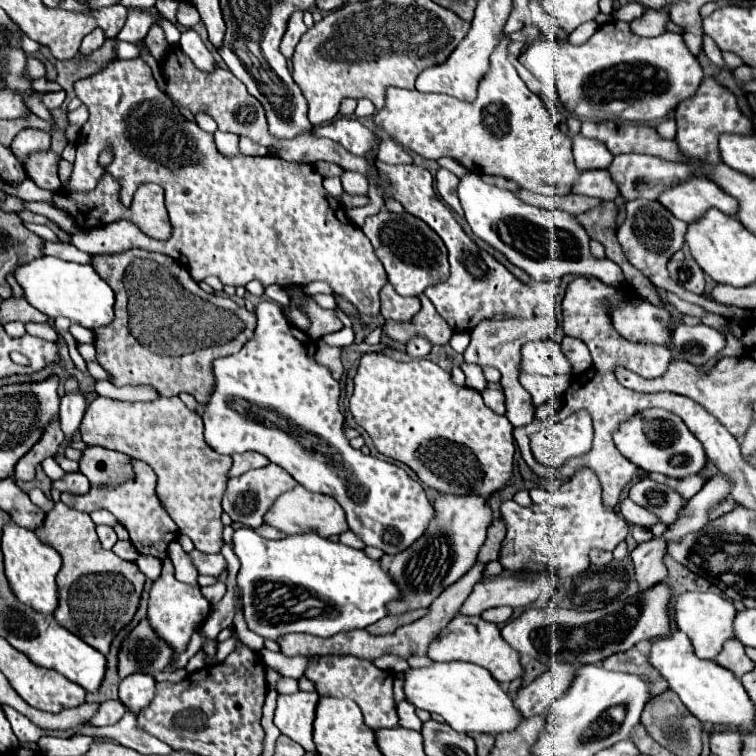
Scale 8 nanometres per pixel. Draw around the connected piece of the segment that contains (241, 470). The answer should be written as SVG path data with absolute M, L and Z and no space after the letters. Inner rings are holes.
M243 452L243 454L233 454L233 466L231 466L231 474L227 474L229 478L233 476L239 476L239 474L245 474L253 468L263 468L267 466L267 458L263 458L261 454L257 452Z

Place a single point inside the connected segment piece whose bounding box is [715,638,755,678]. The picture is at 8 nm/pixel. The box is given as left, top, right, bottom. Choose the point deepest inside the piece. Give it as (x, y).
(733, 657)

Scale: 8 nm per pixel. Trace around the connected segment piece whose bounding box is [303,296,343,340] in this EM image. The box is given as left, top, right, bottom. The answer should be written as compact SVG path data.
M311 296L303 298L303 304L305 304L305 314L309 316L307 334L313 340L319 340L325 334L331 334L331 332L337 332L343 328L343 322L337 318L335 310L325 310L325 308L317 306Z

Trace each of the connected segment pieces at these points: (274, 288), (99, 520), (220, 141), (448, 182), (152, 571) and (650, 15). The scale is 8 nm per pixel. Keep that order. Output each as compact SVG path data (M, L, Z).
M270 285L265 288L264 292L269 298L273 299L274 301L277 301L279 305L284 307L285 305L288 305L290 302L290 299L285 292L285 289L280 287L279 285Z
M107 510L94 511L90 514L90 517L96 525L108 525L112 527L118 522L115 516Z
M217 130L214 133L214 141L219 148L219 152L231 156L231 154L239 154L239 148L237 148L237 136L235 134L227 134L227 132L221 132Z
M439 168L435 180L437 180L437 190L439 190L441 198L443 198L457 214L463 216L463 208L461 208L459 198L457 198L457 184L459 184L459 178L457 178L455 174L451 174L449 170Z
M139 556L139 558L135 560L135 564L137 564L137 568L139 568L147 578L151 578L151 580L157 580L159 574L161 574L161 564L159 564L155 558L151 558L151 556Z
M647 8L645 18L637 18L633 22L629 22L629 26L631 26L631 32L637 36L659 36L665 32L667 20L669 20L669 16L665 12Z

